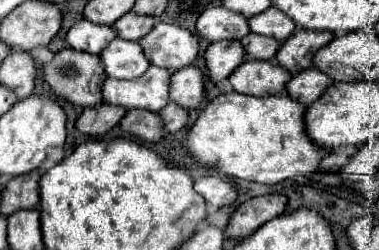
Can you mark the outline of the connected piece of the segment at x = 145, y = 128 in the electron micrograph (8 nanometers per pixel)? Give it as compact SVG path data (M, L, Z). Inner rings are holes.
M131 109L125 113L123 121L119 123L119 127L131 135L137 137L139 141L149 141L155 143L161 139L163 129L161 129L161 119L157 113L151 111L143 111L143 109Z

